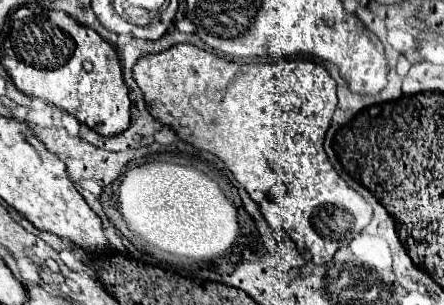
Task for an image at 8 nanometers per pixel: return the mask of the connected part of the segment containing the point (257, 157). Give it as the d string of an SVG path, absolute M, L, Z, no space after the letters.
M182 43L140 57L132 77L144 93L150 115L170 125L182 141L220 157L260 205L266 221L272 227L284 229L306 261L316 265L328 263L346 241L352 241L370 223L372 205L334 171L322 147L336 109L336 81L322 65L286 58L273 63L234 63L196 45Z

